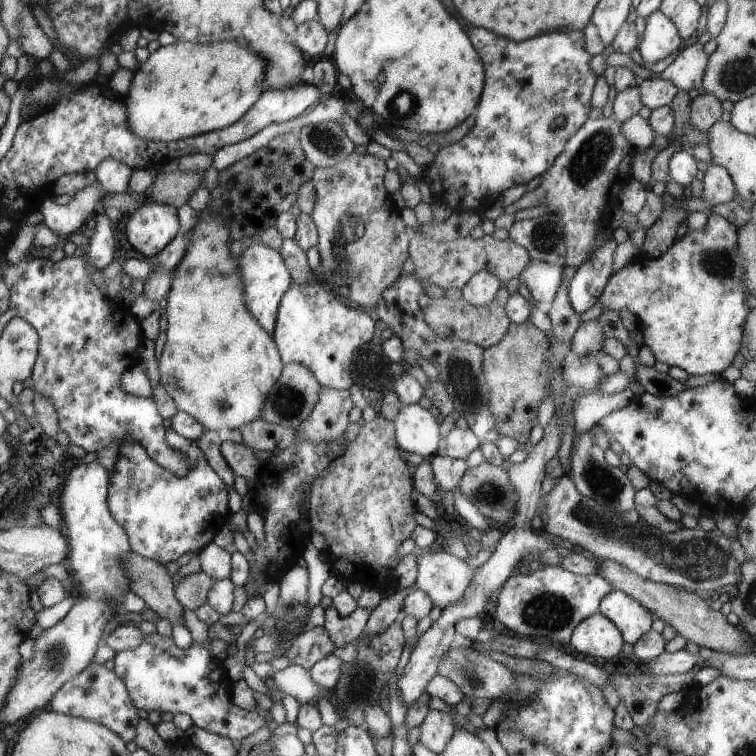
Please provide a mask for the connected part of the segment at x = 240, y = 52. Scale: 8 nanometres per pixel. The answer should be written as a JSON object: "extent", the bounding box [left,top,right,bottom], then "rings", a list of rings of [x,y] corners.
{"extent":[126,42,266,142],"rings":[[[178,42],[150,53],[133,74],[126,97],[129,132],[144,140],[172,142],[226,128],[248,113],[265,86],[266,59],[238,42]]]}

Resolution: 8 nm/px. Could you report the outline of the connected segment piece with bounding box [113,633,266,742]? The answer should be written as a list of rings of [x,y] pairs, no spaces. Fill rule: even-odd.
[[[160,633],[150,634],[150,636],[144,636],[142,642],[134,650],[116,652],[113,670],[117,673],[118,678],[125,682],[133,702],[140,710],[147,712],[158,710],[160,714],[170,712],[174,715],[182,712],[182,714],[190,716],[194,726],[210,731],[216,736],[230,738],[230,740],[238,742],[266,726],[266,719],[253,711],[244,710],[230,702],[230,694],[228,694],[230,690],[228,690],[228,680],[226,680],[227,672],[224,672],[222,663],[212,656],[210,640],[211,638],[207,637],[202,644],[192,643],[190,648],[182,650],[182,648],[176,646],[172,637],[165,637]]]

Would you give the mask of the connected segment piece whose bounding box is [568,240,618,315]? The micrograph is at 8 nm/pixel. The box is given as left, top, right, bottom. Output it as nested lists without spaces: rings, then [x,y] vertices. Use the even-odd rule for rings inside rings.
[[[608,240],[599,246],[585,265],[572,273],[568,286],[568,298],[576,314],[584,314],[600,301],[605,286],[615,273],[614,252],[618,244]]]

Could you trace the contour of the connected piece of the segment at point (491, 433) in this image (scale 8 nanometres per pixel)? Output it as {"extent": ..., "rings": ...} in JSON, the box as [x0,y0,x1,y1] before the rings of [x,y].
{"extent":[370,274,503,442],"rings":[[[414,274],[402,276],[384,290],[378,306],[370,314],[379,320],[382,327],[389,327],[394,335],[402,339],[405,345],[403,360],[407,367],[421,367],[417,358],[422,357],[438,369],[439,379],[444,383],[448,396],[453,400],[455,415],[466,418],[470,430],[474,432],[479,442],[498,442],[503,434],[496,428],[498,426],[496,418],[490,414],[490,404],[488,404],[490,389],[484,378],[484,370],[482,370],[484,349],[468,340],[436,336],[436,332],[426,322],[418,302],[418,299],[424,295],[424,284],[418,280],[418,276]]]}

